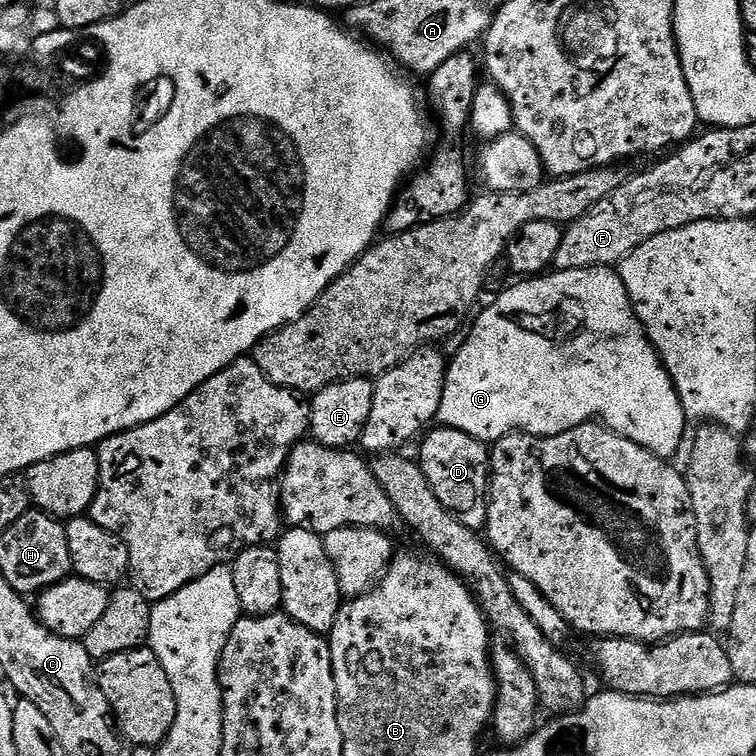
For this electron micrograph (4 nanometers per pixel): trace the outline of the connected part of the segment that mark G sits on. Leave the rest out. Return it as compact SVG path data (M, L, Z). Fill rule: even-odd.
M601 266L598 268L579 268L578 270L566 270L558 272L549 271L535 278L524 278L513 288L508 288L480 317L472 329L467 329L468 337L464 345L456 352L456 357L451 357L448 366L448 377L444 383L442 394L442 406L438 410L436 420L443 427L462 430L470 434L476 440L495 442L504 436L513 434L527 434L533 436L557 436L563 432L569 432L580 424L600 421L605 428L616 432L619 436L626 437L630 442L650 450L656 456L672 458L672 455L680 448L684 440L684 427L690 424L687 416L684 415L684 407L678 396L678 390L664 363L660 361L656 348L650 342L642 322L637 318L636 312L632 309L632 303L628 297L626 286L622 282L619 271L612 266Z

